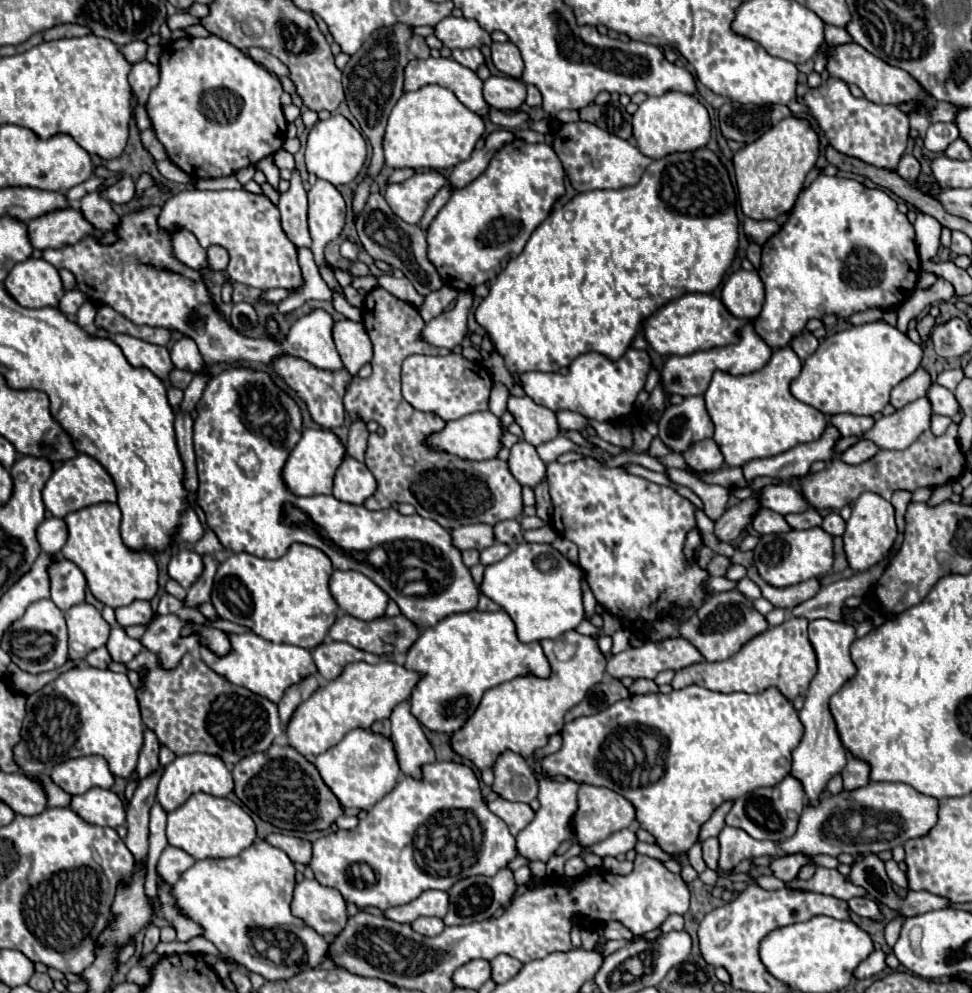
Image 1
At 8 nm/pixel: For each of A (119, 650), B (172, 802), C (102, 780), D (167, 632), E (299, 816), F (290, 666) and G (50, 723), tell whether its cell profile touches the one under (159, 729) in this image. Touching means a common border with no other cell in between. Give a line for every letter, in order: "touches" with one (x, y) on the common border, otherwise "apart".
A: touches (135, 656)
B: touches (207, 753)
C: apart
D: touches (162, 662)
E: touches (254, 753)
F: touches (231, 681)
G: touches (139, 708)

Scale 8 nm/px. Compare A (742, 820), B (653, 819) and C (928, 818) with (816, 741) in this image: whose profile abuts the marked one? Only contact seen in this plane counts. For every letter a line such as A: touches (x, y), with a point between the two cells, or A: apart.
A: touches (801, 786)
B: touches (798, 743)
C: touches (819, 800)

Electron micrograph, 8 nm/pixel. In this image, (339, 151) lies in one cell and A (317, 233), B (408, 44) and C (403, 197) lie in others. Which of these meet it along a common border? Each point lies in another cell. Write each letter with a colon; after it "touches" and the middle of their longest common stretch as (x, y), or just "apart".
A: touches (328, 181)
B: touches (365, 138)
C: apart

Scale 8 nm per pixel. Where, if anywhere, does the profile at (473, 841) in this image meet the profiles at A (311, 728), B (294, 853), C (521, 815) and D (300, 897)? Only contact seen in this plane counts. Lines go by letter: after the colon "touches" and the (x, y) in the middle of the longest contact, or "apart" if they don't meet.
A: apart
B: touches (312, 854)
C: touches (501, 819)
D: touches (332, 887)

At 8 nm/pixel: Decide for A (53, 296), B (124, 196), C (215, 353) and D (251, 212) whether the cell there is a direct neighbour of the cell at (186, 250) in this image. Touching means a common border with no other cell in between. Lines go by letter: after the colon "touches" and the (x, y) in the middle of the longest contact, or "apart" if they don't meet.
A: apart
B: apart
C: touches (179, 258)
D: touches (192, 234)

